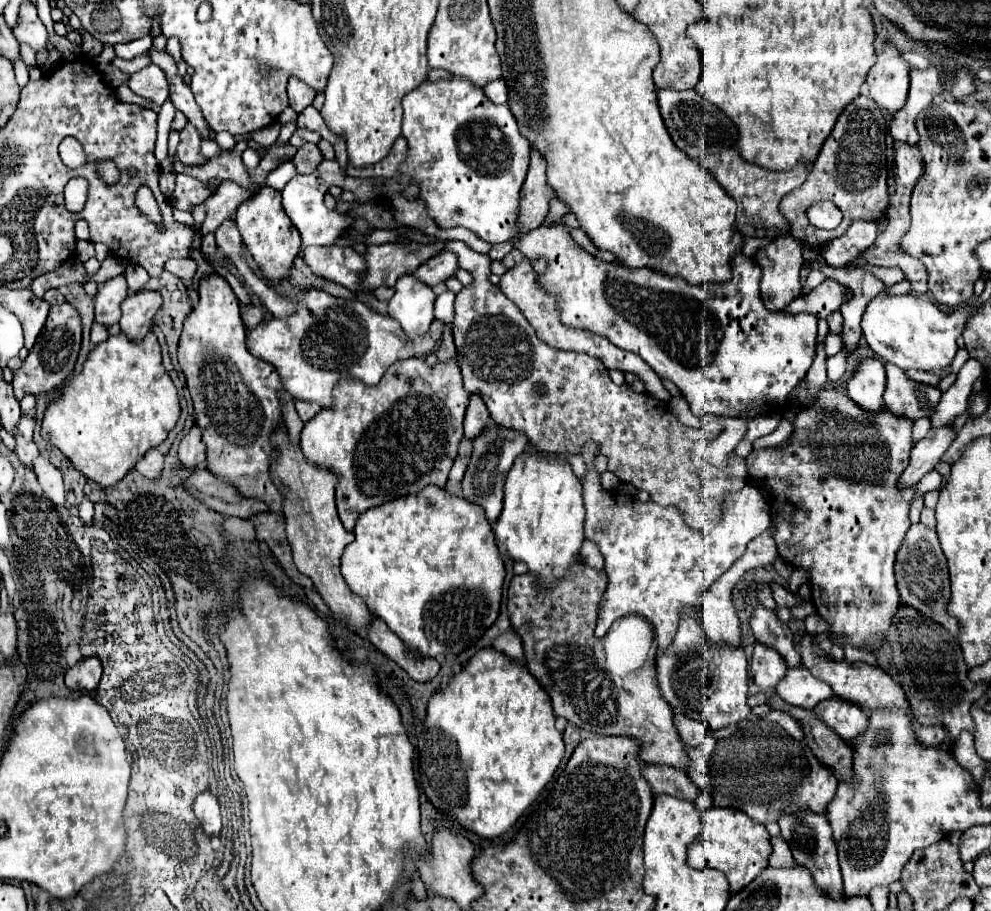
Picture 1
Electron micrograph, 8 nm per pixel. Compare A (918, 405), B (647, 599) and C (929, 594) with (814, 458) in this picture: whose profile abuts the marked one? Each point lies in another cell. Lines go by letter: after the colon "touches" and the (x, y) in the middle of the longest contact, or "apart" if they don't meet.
A: touches (898, 414)
B: touches (766, 498)
C: touches (894, 564)

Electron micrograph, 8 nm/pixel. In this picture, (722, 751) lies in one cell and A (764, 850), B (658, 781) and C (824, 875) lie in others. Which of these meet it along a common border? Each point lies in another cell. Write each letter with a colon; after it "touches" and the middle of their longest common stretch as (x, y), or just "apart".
A: touches (740, 810)
B: touches (692, 780)
C: touches (800, 810)

